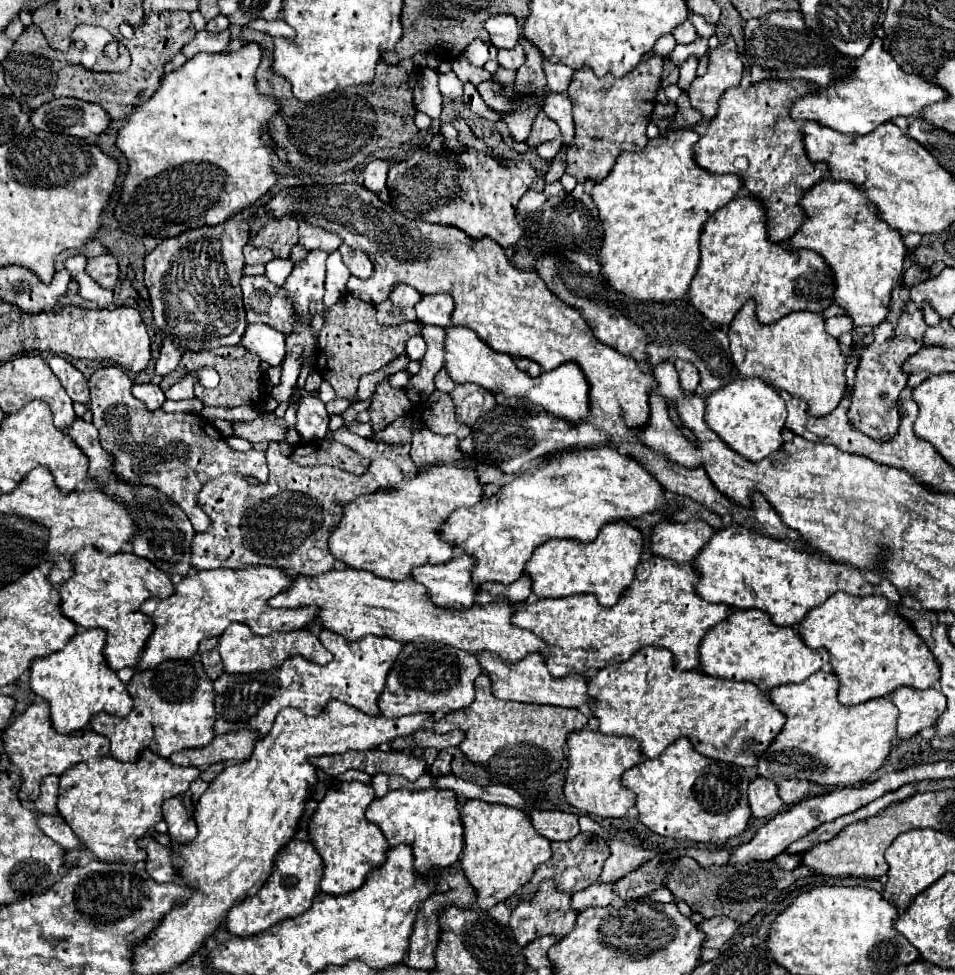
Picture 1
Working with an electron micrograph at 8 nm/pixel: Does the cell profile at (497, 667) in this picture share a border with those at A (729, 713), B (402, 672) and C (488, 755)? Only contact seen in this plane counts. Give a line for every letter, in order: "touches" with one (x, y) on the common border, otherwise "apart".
A: touches (587, 693)
B: touches (478, 662)
C: touches (521, 702)

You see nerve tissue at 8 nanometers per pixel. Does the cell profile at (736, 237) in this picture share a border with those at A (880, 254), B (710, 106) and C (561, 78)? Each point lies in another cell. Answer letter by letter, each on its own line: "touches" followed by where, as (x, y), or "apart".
A: touches (822, 258)
B: apart
C: apart

